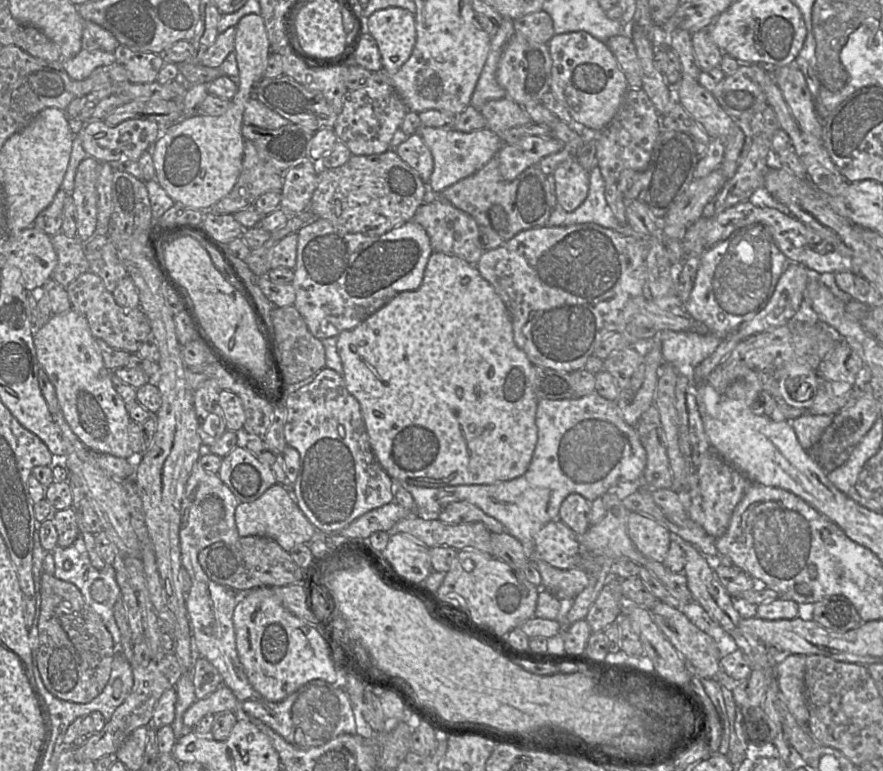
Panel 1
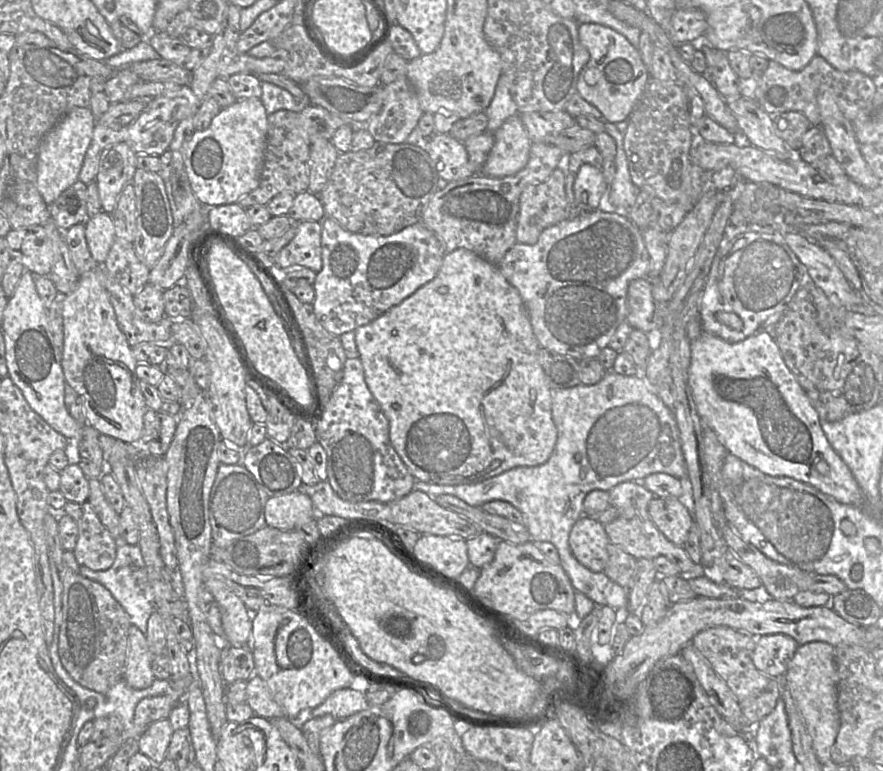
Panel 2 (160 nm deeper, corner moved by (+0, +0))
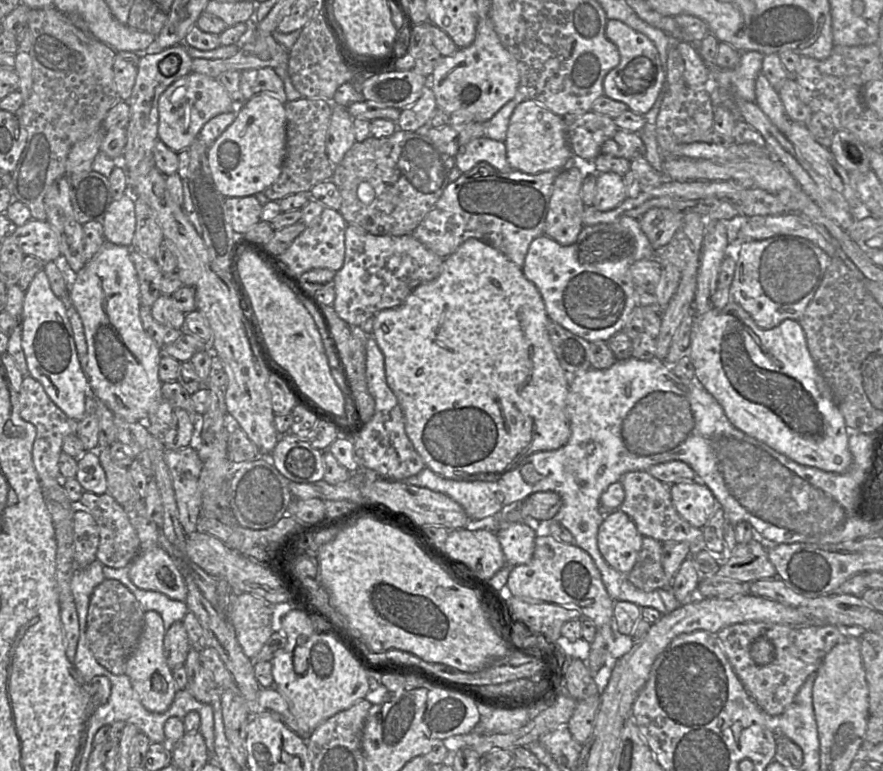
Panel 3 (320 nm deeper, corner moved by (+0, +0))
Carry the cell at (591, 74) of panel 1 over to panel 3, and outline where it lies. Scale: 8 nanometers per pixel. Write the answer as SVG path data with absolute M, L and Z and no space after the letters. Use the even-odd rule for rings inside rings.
M608 20L605 35L618 48L620 61L604 78L604 96L626 104L630 111L645 115L655 105L665 81L659 52L647 36L619 20Z

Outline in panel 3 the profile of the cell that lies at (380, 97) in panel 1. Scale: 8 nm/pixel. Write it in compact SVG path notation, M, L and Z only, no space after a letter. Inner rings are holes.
M426 84L421 97L413 105L401 110L396 121L398 130L415 132L418 128L430 122L437 109L435 95L430 86Z

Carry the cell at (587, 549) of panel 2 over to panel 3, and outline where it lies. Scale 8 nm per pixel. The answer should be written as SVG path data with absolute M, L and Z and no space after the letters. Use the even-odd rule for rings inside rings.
M615 510L601 523L597 533L597 546L607 564L626 575L636 562L643 538L629 516Z

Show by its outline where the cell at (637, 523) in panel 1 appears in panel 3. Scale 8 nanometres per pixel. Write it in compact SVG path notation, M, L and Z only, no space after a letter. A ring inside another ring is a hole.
M700 482L672 485L670 492L676 511L696 528L702 528L719 505L711 490Z

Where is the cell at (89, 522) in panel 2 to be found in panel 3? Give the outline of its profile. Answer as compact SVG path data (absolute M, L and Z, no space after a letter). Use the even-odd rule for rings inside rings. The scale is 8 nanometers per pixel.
M85 492L78 502L73 503L76 510L91 514L99 530L99 546L96 560L103 566L120 568L129 565L141 552L137 532L131 523L129 513L108 493Z

